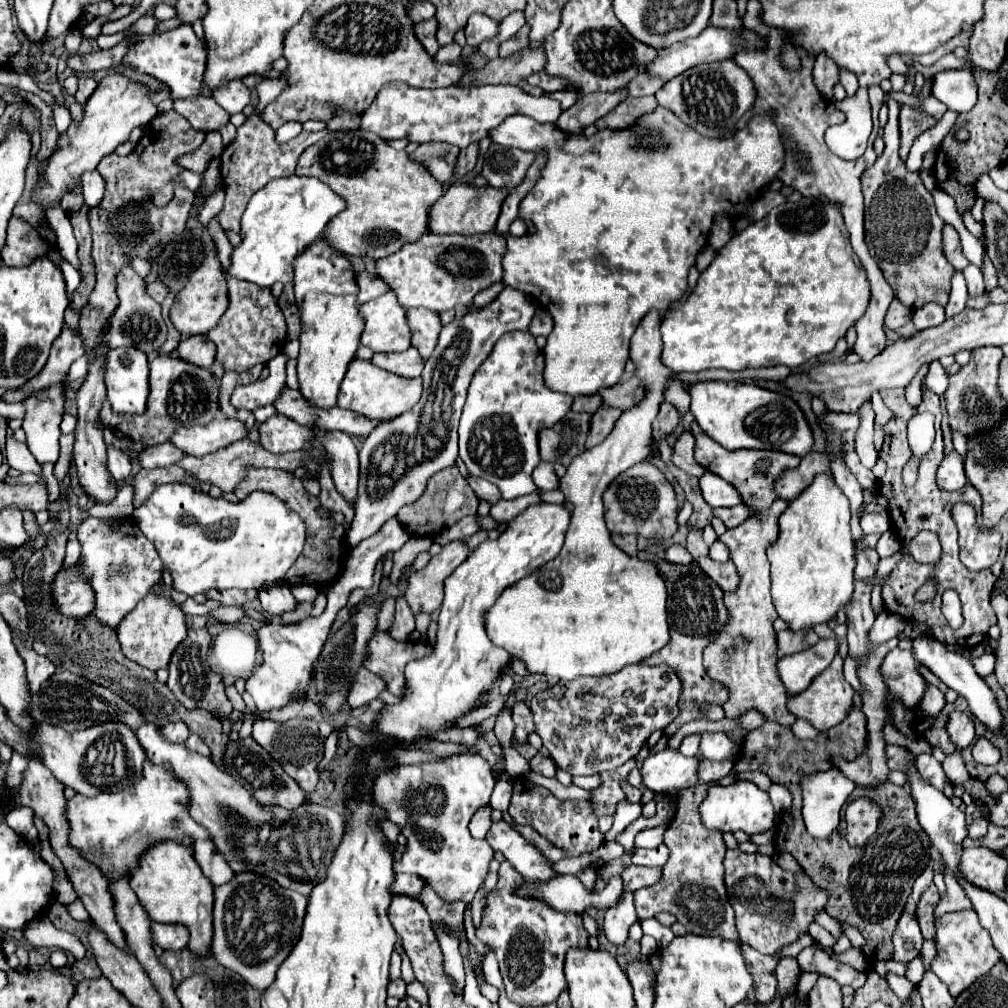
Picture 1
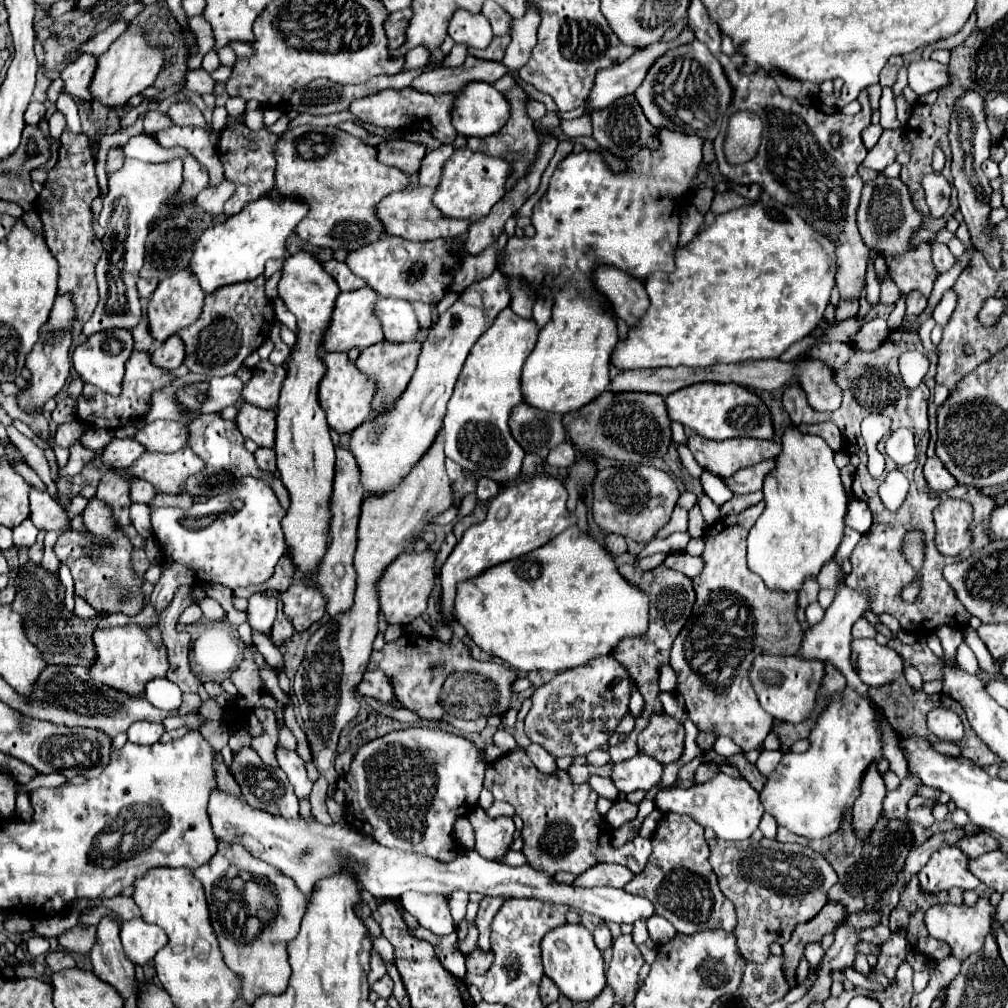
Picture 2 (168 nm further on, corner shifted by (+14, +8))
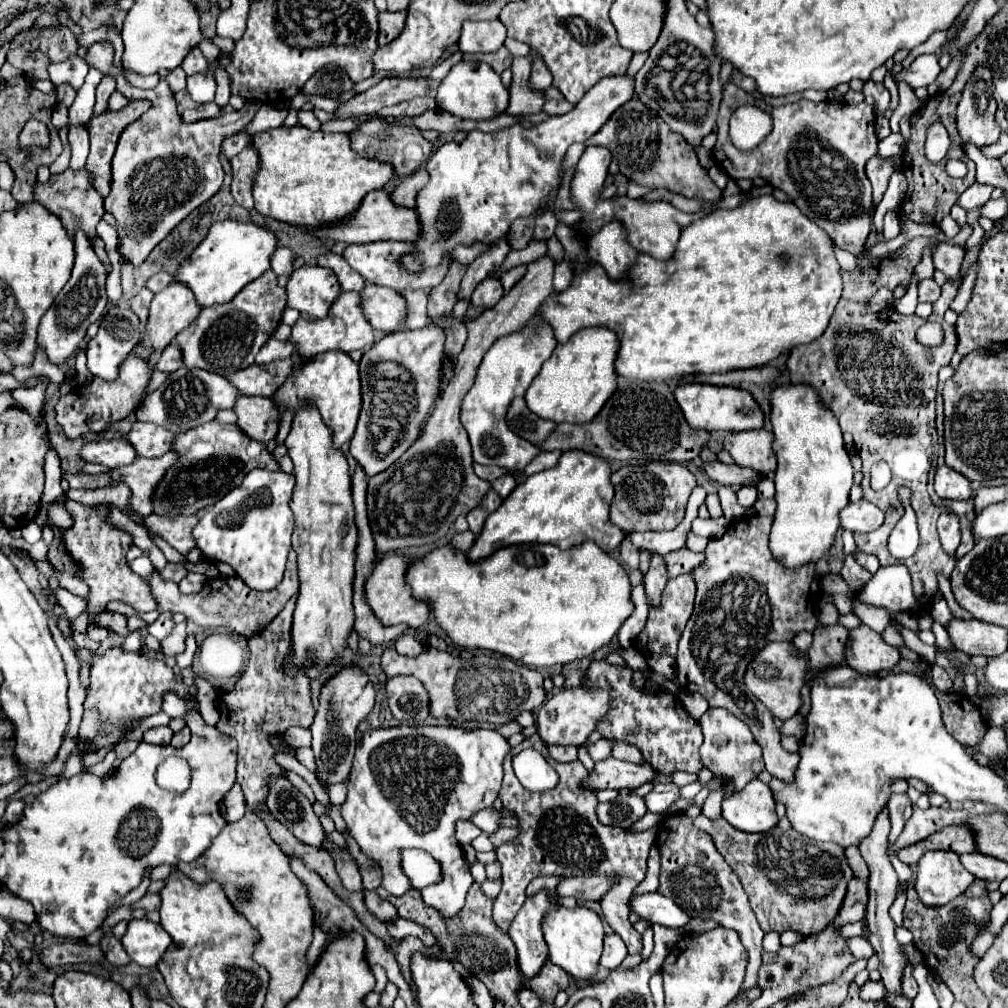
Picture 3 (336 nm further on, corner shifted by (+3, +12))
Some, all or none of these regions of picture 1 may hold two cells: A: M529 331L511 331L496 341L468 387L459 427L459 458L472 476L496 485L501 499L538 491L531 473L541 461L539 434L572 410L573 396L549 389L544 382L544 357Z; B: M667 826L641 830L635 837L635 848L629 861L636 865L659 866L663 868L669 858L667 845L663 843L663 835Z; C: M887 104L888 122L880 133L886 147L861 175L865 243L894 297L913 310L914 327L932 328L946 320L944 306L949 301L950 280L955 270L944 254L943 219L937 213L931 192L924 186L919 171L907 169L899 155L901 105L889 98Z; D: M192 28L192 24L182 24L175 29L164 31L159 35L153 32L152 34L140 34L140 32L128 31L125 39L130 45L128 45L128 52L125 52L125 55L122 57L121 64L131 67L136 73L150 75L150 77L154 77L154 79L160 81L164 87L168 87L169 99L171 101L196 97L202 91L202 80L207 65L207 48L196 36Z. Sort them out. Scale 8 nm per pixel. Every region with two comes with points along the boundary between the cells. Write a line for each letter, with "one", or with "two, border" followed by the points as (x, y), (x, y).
A: one
B: two, border (662, 843), (652, 847), (635, 848)
C: two, border (943, 306), (935, 302), (928, 302), (913, 310)
D: one

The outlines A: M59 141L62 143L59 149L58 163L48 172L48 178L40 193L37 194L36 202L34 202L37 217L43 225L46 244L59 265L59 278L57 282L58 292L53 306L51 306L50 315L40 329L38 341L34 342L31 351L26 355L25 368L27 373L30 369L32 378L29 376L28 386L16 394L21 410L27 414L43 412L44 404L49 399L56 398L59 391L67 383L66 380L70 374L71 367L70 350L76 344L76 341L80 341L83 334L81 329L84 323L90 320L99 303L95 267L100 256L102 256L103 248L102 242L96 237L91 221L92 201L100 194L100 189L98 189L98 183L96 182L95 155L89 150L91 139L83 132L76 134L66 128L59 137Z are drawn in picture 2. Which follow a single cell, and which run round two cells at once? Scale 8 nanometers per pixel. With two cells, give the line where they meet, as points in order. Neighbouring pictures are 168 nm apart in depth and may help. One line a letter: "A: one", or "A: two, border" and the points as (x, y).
A: two, border (58, 292), (68, 292), (72, 297), (75, 307), (72, 336), (76, 340)

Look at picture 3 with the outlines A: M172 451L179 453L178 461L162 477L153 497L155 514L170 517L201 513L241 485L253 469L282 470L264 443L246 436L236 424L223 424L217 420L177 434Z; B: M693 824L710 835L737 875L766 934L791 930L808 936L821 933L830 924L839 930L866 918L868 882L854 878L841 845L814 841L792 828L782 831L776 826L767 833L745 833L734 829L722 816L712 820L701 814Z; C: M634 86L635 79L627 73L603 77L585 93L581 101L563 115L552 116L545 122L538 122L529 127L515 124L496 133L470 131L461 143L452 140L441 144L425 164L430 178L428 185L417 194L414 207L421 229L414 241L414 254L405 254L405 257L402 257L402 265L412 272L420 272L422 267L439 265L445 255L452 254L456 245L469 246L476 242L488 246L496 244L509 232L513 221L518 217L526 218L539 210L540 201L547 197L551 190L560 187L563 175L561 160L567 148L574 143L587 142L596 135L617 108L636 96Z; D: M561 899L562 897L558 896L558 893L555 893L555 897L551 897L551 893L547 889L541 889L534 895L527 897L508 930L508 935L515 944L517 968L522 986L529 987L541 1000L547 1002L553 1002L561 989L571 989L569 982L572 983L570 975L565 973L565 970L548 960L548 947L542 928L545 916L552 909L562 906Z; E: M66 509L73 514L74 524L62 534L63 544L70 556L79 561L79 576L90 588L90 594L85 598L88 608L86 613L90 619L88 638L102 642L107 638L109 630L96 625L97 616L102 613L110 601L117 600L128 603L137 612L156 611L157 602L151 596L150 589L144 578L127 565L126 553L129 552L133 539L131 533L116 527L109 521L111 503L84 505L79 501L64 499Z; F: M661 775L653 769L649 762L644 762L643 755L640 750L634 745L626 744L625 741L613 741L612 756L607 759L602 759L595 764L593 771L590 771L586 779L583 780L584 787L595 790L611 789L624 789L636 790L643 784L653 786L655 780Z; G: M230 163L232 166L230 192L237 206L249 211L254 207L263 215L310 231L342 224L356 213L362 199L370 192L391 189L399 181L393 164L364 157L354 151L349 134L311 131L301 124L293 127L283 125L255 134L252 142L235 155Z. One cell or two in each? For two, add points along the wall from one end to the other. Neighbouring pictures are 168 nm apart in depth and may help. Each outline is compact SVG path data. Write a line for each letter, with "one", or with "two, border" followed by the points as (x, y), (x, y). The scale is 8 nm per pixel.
A: one
B: two, border (854, 878), (847, 884), (843, 900), (839, 910), (832, 919), (832, 923)
C: one
D: two, border (547, 960), (527, 983), (528, 986)
E: one
F: two, border (612, 755), (614, 758), (634, 763), (643, 762)
G: two, border (251, 142), (259, 158), (259, 166), (254, 176), (252, 191), (255, 207)

